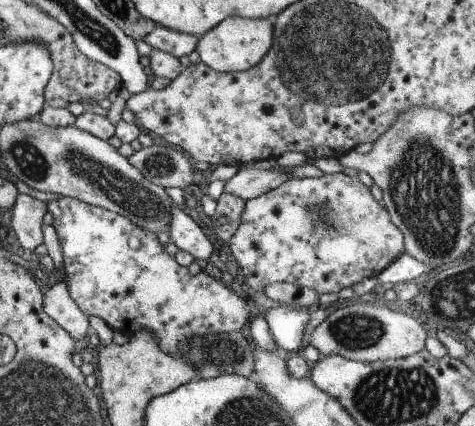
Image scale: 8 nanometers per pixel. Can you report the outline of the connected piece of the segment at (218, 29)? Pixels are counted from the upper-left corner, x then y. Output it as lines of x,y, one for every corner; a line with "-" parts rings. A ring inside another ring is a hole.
224,18
208,30
195,45
201,63
215,72
239,72
255,66
271,48
273,40
270,19

